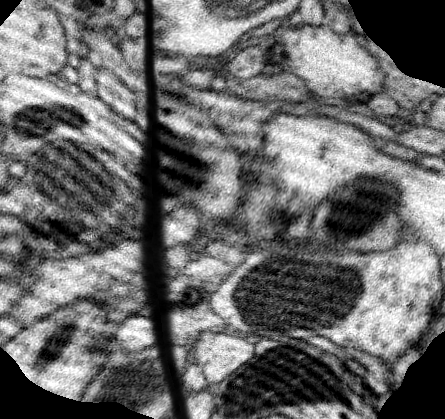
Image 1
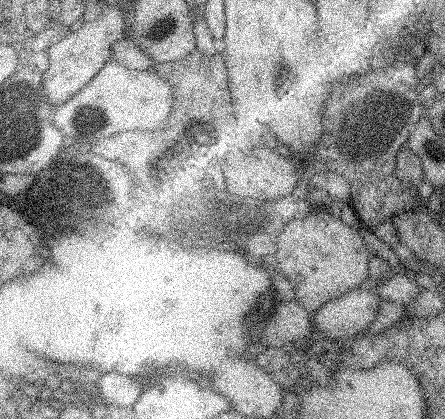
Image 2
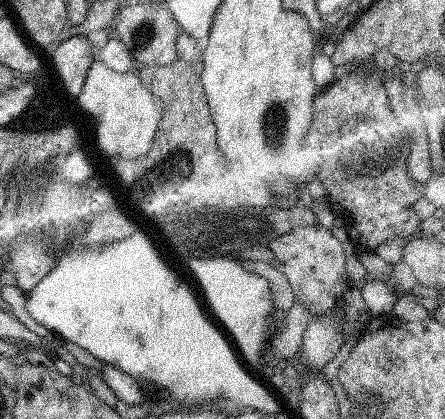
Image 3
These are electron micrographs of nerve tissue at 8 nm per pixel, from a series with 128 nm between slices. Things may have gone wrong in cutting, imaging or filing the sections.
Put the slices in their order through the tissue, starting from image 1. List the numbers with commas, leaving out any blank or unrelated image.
1, 2, 3

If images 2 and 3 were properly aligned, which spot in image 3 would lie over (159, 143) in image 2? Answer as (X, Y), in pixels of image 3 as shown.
(142, 162)

